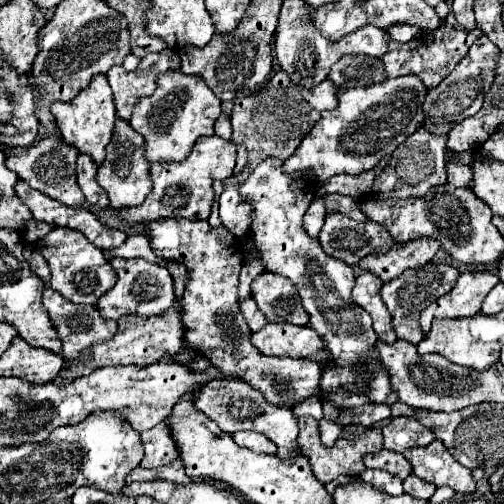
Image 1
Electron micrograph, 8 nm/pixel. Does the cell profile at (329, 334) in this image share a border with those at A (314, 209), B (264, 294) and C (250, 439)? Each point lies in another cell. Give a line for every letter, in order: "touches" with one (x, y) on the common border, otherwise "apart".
A: touches (302, 221)
B: touches (297, 291)
C: apart

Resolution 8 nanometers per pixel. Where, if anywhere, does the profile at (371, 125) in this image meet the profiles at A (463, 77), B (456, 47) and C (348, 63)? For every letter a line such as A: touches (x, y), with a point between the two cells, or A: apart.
A: touches (422, 108)
B: touches (410, 74)
C: touches (361, 86)

